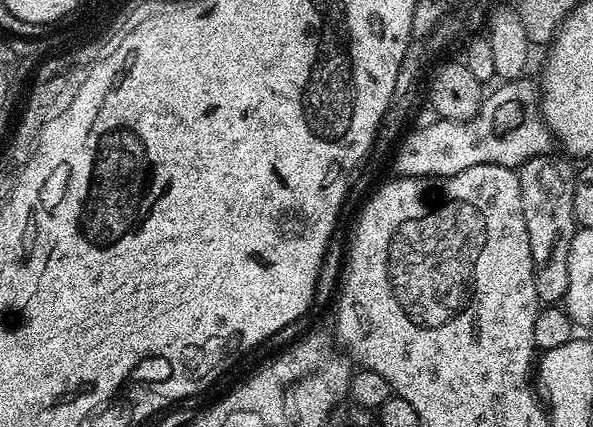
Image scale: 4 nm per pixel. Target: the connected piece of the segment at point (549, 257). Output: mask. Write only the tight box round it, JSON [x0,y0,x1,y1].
[517,155,577,305]

